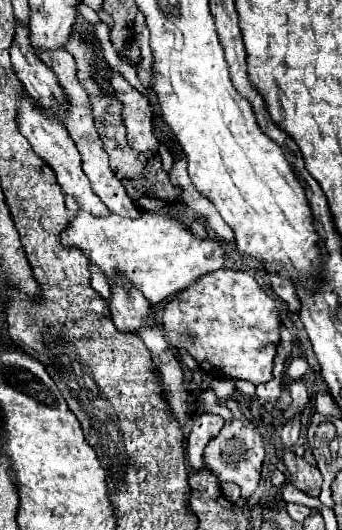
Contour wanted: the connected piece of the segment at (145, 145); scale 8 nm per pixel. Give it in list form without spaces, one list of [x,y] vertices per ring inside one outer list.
[[[111,69],[109,83],[113,87],[115,99],[123,105],[123,121],[127,127],[127,141],[129,145],[139,151],[157,151],[159,139],[153,135],[153,115],[147,103],[147,97],[139,93],[119,71]]]

